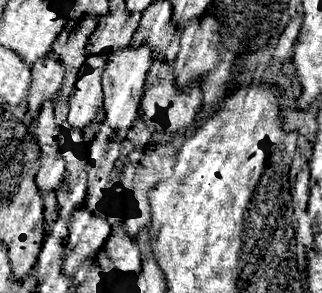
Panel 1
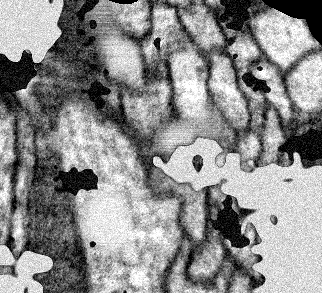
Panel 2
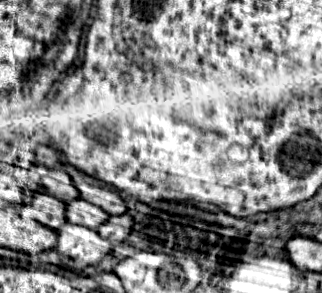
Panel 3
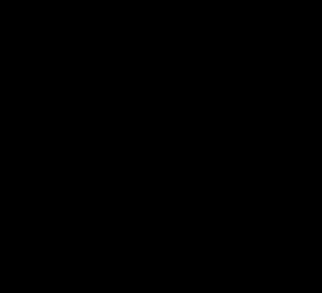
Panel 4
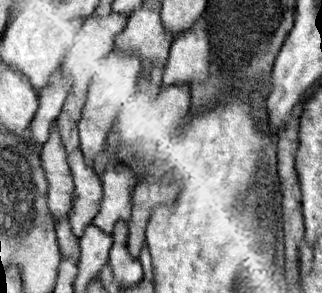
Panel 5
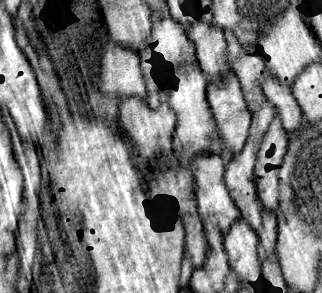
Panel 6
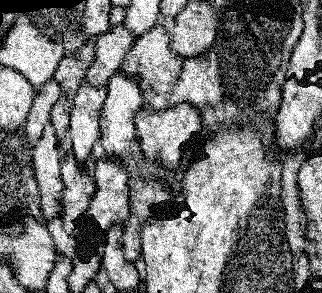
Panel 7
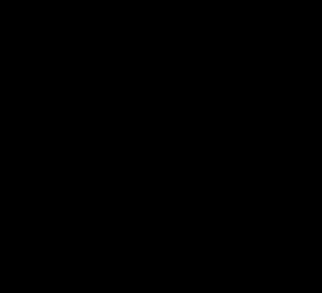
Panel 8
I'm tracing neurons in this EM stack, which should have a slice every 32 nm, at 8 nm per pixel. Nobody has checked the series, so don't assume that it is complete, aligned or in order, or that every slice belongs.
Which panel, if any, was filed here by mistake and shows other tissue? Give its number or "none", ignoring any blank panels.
3

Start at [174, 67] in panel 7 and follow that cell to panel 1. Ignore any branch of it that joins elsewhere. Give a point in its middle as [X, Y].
[157, 26]

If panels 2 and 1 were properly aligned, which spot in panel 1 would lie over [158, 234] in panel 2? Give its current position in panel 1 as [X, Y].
[168, 232]

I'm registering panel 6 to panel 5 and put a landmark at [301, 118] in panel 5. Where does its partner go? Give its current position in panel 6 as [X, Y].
[9, 130]

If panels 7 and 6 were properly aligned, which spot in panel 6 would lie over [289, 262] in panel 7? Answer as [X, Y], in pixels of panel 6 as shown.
[35, 273]

